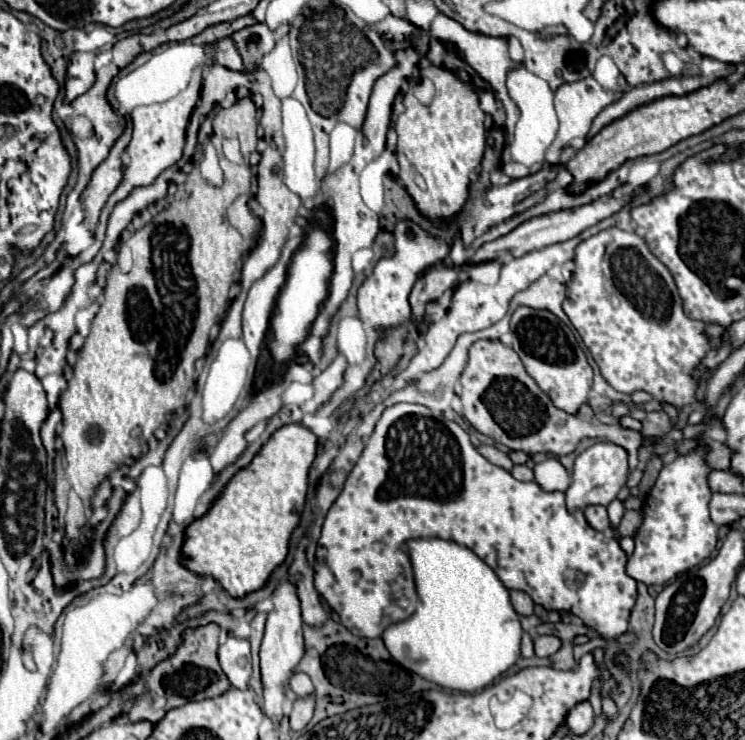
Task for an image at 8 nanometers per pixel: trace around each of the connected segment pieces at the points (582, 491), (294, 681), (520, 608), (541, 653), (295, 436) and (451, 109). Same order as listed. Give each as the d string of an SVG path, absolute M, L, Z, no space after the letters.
M609 441L591 445L575 459L573 481L571 481L569 489L565 491L569 511L583 509L587 505L597 505L597 503L609 505L617 497L619 489L625 485L627 477L629 477L629 463L627 463L627 451L623 447L609 443Z
M295 671L289 679L289 687L295 691L297 697L305 697L307 693L313 691L313 683L309 679L307 673L301 673L301 671Z
M511 591L511 603L519 615L533 615L533 599L523 591Z
M541 635L535 639L537 657L549 657L561 649L561 639L555 635Z
M283 425L281 429L277 429L253 457L253 461L229 479L223 493L213 501L211 509L185 529L183 563L187 563L187 569L197 575L213 577L231 597L243 597L263 587L269 573L287 557L291 531L297 527L299 515L305 505L307 473L315 459L315 451L317 437L307 427Z
M429 65L421 69L429 77L437 93L429 105L421 105L413 93L405 93L405 111L397 119L397 157L401 163L399 179L405 183L417 209L433 219L453 217L461 211L469 195L471 173L477 171L485 149L485 113L479 105L479 91L475 85L461 79L457 71Z

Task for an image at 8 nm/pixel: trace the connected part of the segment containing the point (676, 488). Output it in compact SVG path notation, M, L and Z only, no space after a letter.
M705 447L695 449L693 453L687 455L679 455L673 463L665 465L651 489L651 493L659 493L659 503L655 505L655 509L647 509L645 511L645 519L643 525L639 527L637 535L635 535L635 551L627 561L627 573L635 579L635 581L643 581L647 585L665 585L669 579L673 579L675 575L703 563L717 547L717 525L711 523L709 517L709 499L711 499L711 489L707 485L707 473L711 471L711 467L707 467L705 463Z

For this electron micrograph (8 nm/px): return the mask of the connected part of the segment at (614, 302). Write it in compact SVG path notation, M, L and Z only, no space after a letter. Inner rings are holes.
M609 227L605 231L599 231L597 235L591 235L589 239L581 241L575 249L575 269L573 269L573 279L567 283L567 297L563 301L563 311L567 313L569 321L573 323L573 327L577 329L577 333L581 335L585 347L591 351L591 357L595 359L603 379L617 391L621 393L627 393L631 395L633 391L637 389L643 389L643 391L649 391L657 401L667 401L675 407L683 407L683 405L689 405L695 401L695 391L697 391L697 381L691 377L691 371L699 365L699 361L705 357L705 353L709 351L709 339L705 337L705 323L699 323L695 319L689 319L681 307L681 299L679 299L679 293L677 293L677 287L673 283L673 277L669 273L669 269L647 249L645 241L635 233L635 231L623 231L619 227Z

